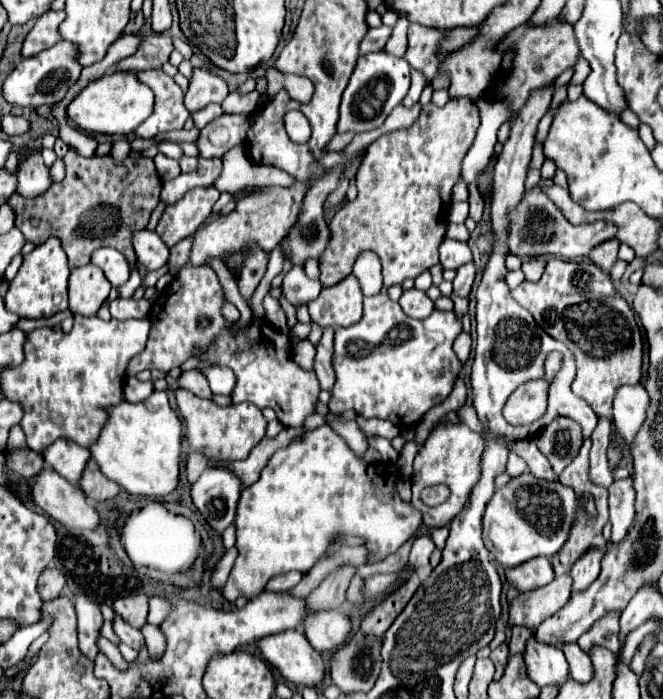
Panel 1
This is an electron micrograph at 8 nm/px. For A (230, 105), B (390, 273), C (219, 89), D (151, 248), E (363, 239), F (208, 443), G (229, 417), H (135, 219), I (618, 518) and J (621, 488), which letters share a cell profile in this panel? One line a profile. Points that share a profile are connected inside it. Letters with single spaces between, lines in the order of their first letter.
A
B E
C
D
F G
H
I J

